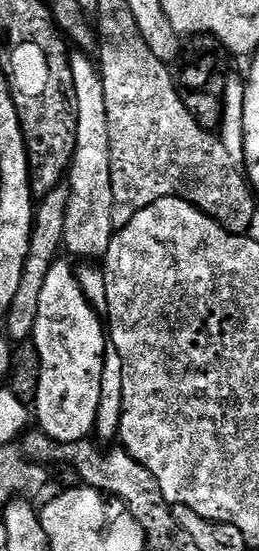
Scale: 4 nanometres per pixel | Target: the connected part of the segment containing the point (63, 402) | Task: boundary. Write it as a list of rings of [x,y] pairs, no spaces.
[[[65,260],[56,261],[52,268],[48,268],[32,335],[34,347],[40,352],[36,422],[38,418],[37,425],[57,442],[80,442],[95,433],[101,373],[104,372],[105,348],[108,345],[103,319],[85,298],[75,271],[75,267],[70,267]]]

